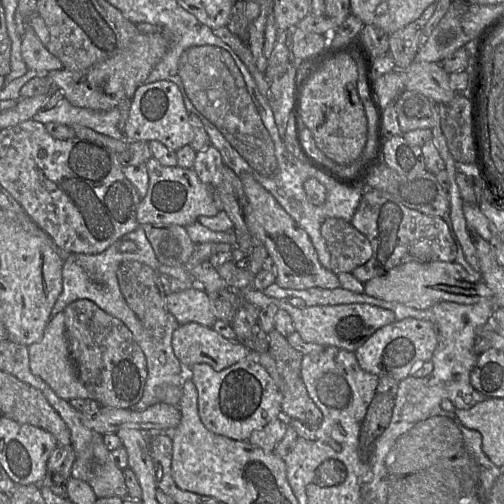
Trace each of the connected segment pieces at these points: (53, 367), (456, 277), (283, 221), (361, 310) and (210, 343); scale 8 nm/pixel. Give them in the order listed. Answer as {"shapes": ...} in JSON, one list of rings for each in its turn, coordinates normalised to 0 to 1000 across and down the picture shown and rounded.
{"shapes":[[[[125,617],[101,629],[83,673],[56,687],[56,700],[62,738],[91,758],[115,788],[133,796],[147,790],[181,792],[181,782],[161,758],[139,702]]],[[[903,518],[810,520],[790,526],[766,544],[722,562],[722,583],[772,599],[790,599],[823,613],[845,613],[871,599],[938,603],[954,593],[974,593],[978,577],[958,556],[940,556]]],[[[478,345],[484,383],[492,397],[490,450],[500,468],[518,478],[532,508],[548,526],[546,562],[567,573],[675,571],[671,546],[633,520],[629,500],[609,460],[565,419],[546,391],[500,347]]],[[[504,571],[472,579],[482,593],[512,611],[544,603],[554,613],[569,617],[579,631],[585,655],[605,679],[627,681],[645,688],[665,687],[694,698],[704,698],[746,655],[786,637],[784,623],[776,615],[734,603],[698,601],[587,609],[577,605],[571,595],[530,587]]],[[[389,639],[355,645],[345,655],[341,688],[365,728],[409,720],[427,736],[440,736],[502,706],[470,673],[448,673],[421,649]]]]}

